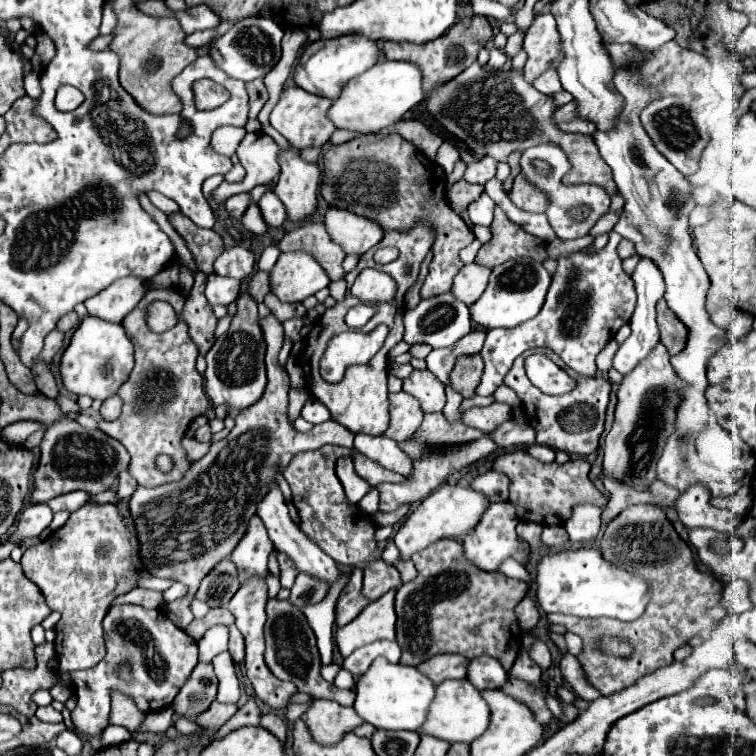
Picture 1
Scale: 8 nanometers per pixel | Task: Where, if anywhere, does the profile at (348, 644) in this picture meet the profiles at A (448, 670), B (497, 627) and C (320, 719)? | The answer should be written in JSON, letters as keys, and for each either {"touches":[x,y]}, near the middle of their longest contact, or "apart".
{"A":"apart","B":{"touches":[395,614]},"C":"apart"}

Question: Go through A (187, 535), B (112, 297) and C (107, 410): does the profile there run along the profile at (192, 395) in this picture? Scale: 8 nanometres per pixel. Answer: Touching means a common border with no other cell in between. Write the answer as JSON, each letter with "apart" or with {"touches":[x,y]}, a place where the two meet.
{"A":{"touches":[167,482]},"B":{"touches":[136,305]},"C":{"touches":[118,415]}}

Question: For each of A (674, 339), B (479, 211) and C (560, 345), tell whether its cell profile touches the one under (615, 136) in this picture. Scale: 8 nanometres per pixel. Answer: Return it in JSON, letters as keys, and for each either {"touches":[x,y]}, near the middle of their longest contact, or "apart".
{"A":{"touches":[681,323]},"B":"apart","C":{"touches":[618,233]}}

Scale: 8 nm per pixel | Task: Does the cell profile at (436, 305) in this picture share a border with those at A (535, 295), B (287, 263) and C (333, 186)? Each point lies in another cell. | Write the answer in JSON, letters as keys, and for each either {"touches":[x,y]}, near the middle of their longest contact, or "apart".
{"A":{"touches":[470,317]},"B":"apart","C":{"touches":[435,295]}}

